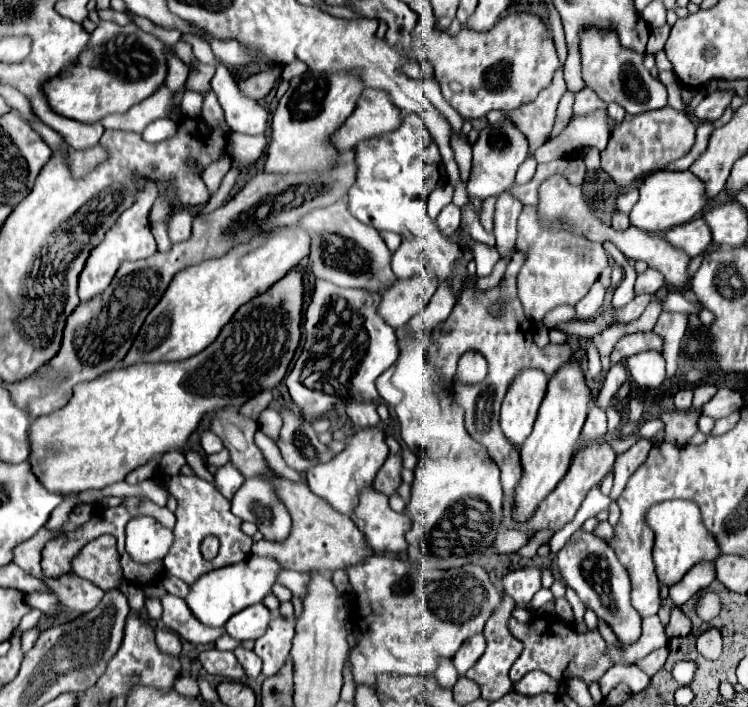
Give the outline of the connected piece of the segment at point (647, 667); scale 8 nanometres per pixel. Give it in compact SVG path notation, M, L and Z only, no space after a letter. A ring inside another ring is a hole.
M660 648L660 650L652 652L648 658L638 660L638 666L640 666L648 676L654 676L654 674L664 666L666 658L668 658L668 648Z

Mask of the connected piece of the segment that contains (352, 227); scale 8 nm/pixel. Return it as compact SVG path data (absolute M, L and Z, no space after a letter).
M344 200L328 208L310 212L308 216L304 216L304 220L300 220L300 224L302 228L308 228L308 232L312 232L310 260L312 260L312 274L318 280L326 280L342 288L364 288L368 292L388 290L398 280L398 276L390 268L392 252L384 244L378 230L356 220L348 212Z

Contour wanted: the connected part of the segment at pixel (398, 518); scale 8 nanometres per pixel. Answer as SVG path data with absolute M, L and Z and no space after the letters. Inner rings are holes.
M368 488L364 492L352 520L378 554L402 554L408 550L406 534L412 528L412 520L406 514L394 512L388 498L376 494L376 490Z

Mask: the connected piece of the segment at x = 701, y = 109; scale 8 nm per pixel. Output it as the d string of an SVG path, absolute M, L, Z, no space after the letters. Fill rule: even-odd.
M712 92L708 94L692 112L692 118L696 122L714 122L722 116L724 108L730 104L732 100L732 92Z

